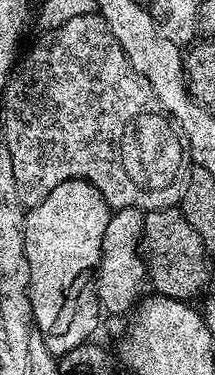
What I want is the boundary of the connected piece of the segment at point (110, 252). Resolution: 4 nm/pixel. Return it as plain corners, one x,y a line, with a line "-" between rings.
136,207
128,209
120,209
111,214
108,221
108,229
104,229
104,241
102,242
102,252
100,253
100,261
96,268
96,274
92,279
92,291
96,296
96,302
107,316
125,316
127,313
135,310
136,304
139,302
140,296
143,294
142,283
147,282
146,261
142,258
142,216
143,212

